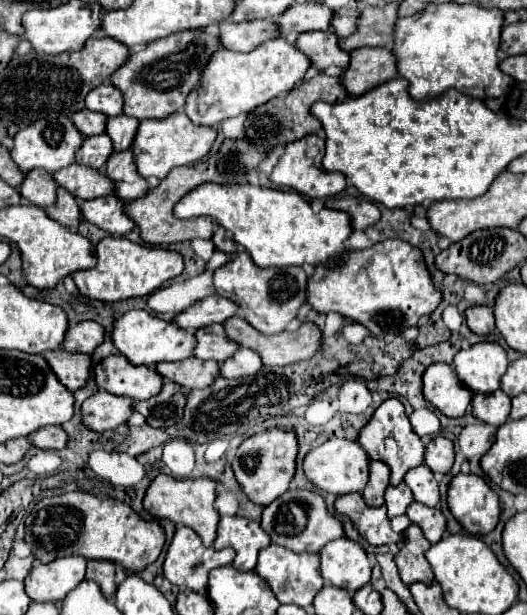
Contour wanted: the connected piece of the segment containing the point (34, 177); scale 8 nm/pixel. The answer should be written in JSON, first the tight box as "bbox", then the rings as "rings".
{"bbox":[20,169,56,207],"rings":[[[32,169],[26,173],[24,183],[20,185],[20,193],[24,199],[32,201],[38,207],[50,207],[56,203],[56,185],[54,177],[44,169]]]}

